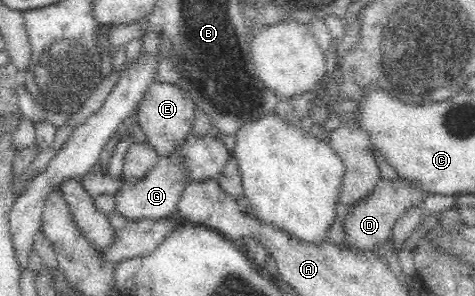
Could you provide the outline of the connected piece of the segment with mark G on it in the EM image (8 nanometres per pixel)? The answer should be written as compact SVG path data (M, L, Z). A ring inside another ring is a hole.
M177 147L168 157L159 157L153 170L137 184L128 184L126 180L121 180L121 190L114 196L116 205L113 213L119 213L128 221L147 218L159 220L169 217L176 213L177 202L181 200L181 194L183 194L188 181L185 161Z

